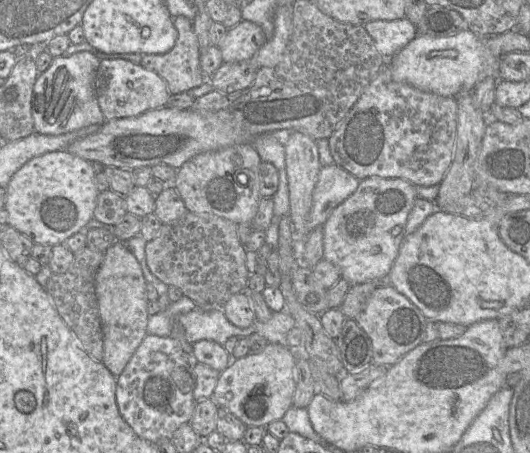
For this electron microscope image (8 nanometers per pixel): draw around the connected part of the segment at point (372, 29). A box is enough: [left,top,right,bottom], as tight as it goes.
[364,17,418,60]

